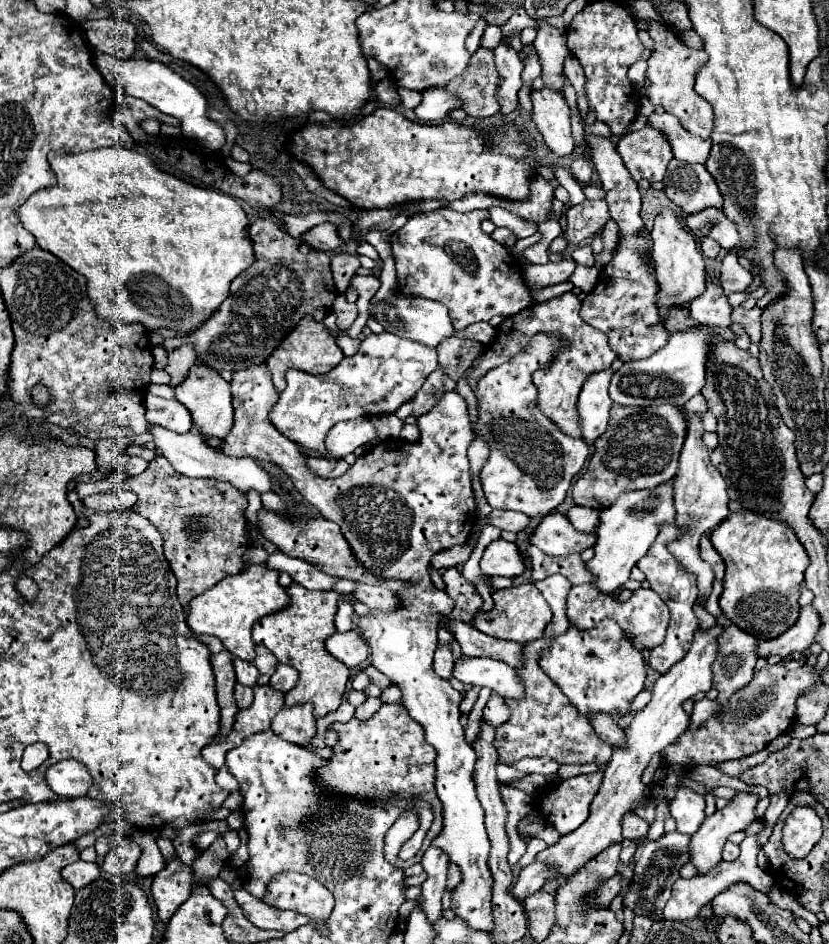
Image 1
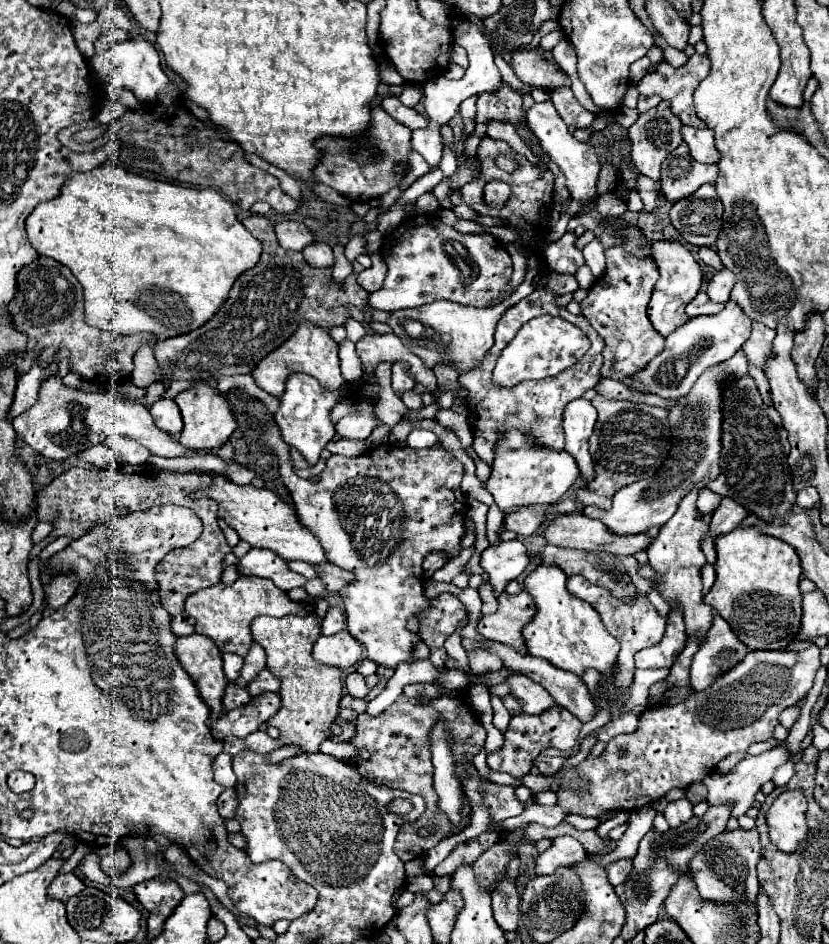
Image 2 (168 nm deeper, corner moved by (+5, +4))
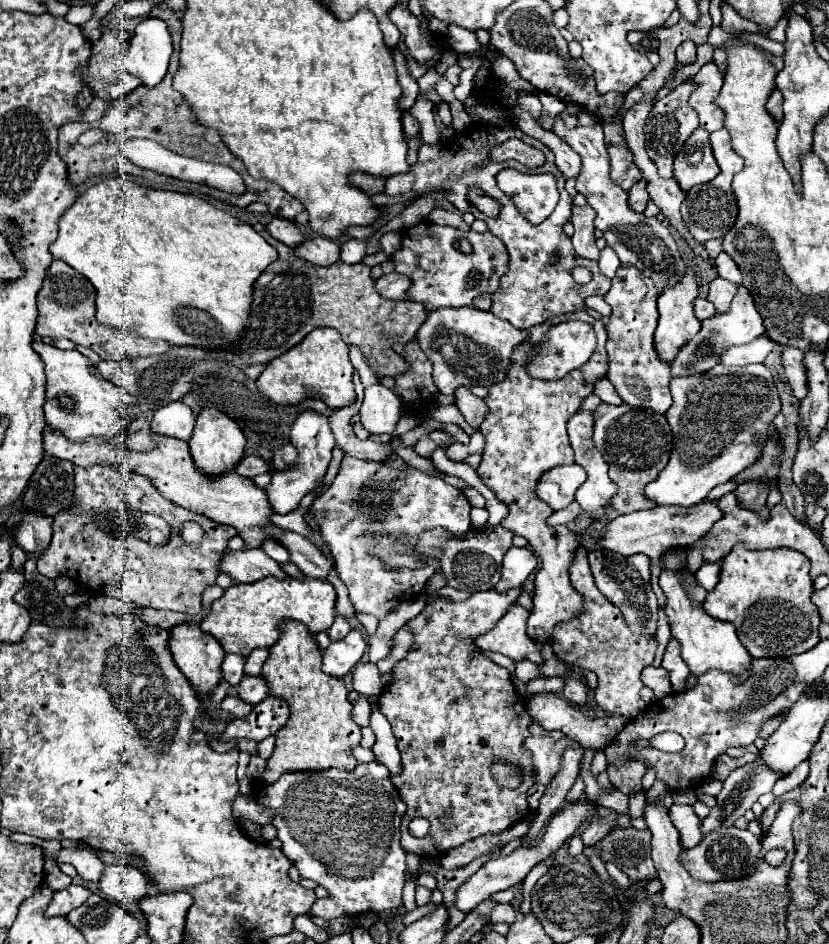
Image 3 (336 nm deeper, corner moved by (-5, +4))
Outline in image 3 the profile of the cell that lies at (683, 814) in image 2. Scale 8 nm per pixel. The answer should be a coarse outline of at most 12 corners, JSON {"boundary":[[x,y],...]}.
{"boundary":[[672,805],[670,817],[684,849],[702,839],[690,805]]}

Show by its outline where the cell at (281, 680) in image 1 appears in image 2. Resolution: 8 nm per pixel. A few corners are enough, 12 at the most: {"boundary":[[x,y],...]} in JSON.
{"boundary":[[264,669],[248,683],[252,697],[266,691],[278,691],[280,681]]}

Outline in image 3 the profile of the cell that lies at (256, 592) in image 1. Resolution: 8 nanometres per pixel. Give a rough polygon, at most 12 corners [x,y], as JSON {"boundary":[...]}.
{"boundary":[[312,577],[232,585],[200,623],[226,653],[272,647],[284,621],[316,635],[336,591]]}

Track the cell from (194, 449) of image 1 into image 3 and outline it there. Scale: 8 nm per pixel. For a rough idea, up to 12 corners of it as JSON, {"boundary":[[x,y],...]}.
{"boundary":[[42,341],[46,423],[70,441],[112,437],[134,403],[88,357]]}

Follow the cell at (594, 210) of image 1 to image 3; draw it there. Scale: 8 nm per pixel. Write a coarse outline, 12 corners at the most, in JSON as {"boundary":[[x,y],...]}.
{"boundary":[[638,181],[628,191],[628,203],[636,213],[644,213],[650,197]]}

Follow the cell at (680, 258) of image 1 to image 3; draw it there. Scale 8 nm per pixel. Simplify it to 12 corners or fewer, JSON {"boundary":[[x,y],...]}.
{"boundary":[[686,277],[658,297],[654,345],[660,361],[700,331],[692,301],[698,283]]}

